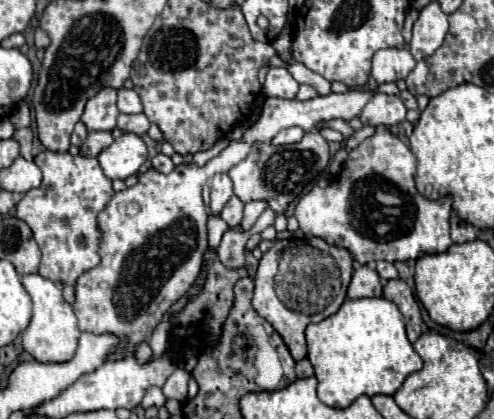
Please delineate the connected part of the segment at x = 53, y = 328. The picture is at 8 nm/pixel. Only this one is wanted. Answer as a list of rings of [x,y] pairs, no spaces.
[[[25,274],[23,288],[29,292],[29,296],[33,300],[33,318],[21,336],[23,348],[35,360],[43,360],[43,362],[69,360],[75,354],[79,328],[77,328],[77,318],[73,314],[73,308],[71,308],[71,304],[65,302],[61,288],[57,288],[55,282],[43,278],[41,274]]]

